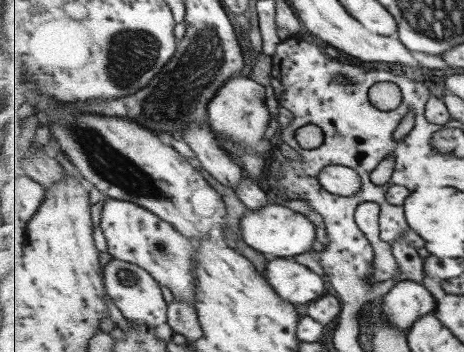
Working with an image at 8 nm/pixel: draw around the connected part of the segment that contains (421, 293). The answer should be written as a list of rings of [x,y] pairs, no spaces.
[[[399,280],[384,296],[383,318],[398,326],[408,335],[419,317],[432,314],[438,303],[431,291],[422,283]]]

